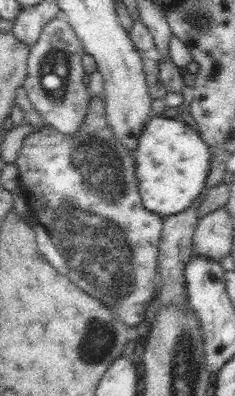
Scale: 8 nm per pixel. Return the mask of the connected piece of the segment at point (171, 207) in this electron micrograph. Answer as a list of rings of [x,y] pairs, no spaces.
[[[158,117],[148,118],[142,128],[135,149],[135,176],[139,183],[139,194],[144,207],[159,213],[163,219],[169,215],[177,214],[198,201],[202,188],[205,186],[209,174],[210,152],[206,142],[200,137],[198,131],[189,127],[189,121],[180,118]]]

